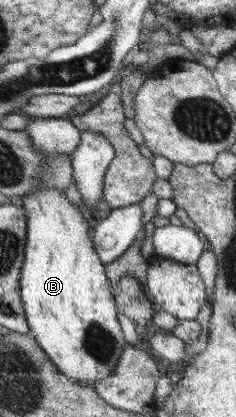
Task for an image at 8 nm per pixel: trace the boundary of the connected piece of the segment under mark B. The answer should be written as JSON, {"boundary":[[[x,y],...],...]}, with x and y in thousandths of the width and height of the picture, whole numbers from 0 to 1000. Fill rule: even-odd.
{"boundary":[[[174,446],[131,465],[68,477],[68,487],[102,501],[102,516],[114,518],[114,573],[76,707],[123,803],[280,904],[390,930],[403,916],[445,906],[475,890],[534,820],[521,820],[487,763],[483,710],[462,700],[462,676],[445,667],[436,633],[407,600],[394,600],[377,571],[377,542],[360,537],[326,494],[309,494],[267,460],[225,451]]]}

